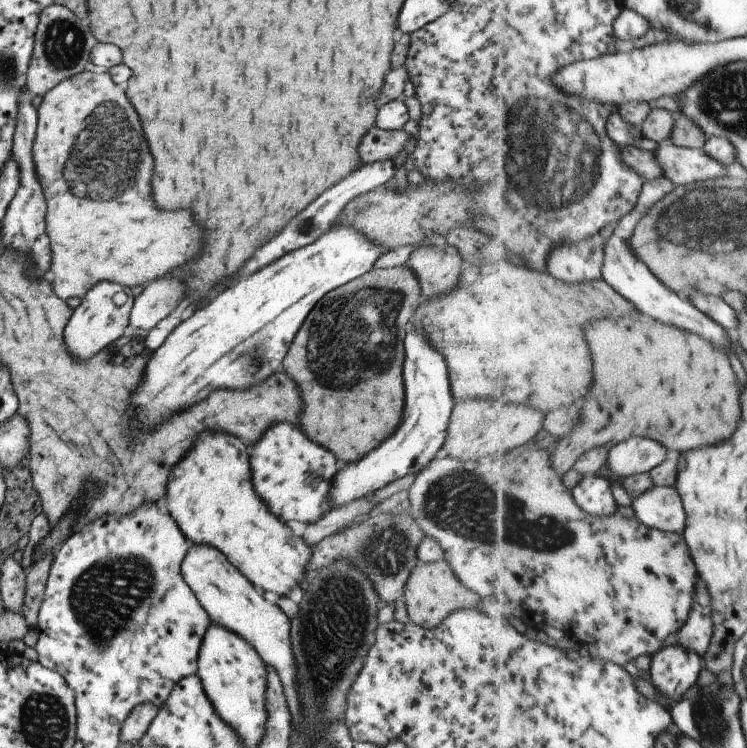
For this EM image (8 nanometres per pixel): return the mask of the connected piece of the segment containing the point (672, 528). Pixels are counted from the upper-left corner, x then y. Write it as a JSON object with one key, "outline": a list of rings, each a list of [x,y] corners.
{"outline":[[[655,485],[635,499],[636,516],[652,528],[674,534],[685,534],[688,524],[687,506],[678,487]]]}

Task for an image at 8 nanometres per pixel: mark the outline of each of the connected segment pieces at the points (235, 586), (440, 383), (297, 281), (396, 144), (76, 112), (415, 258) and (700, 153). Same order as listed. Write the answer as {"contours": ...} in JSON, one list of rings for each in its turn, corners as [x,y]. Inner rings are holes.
{"contours":[[[[190,543],[180,566],[180,574],[208,612],[209,620],[240,634],[260,654],[260,658],[276,670],[292,716],[291,730],[298,730],[302,708],[298,692],[298,668],[294,664],[292,652],[291,619],[288,615],[276,603],[266,600],[263,591],[255,587],[216,547]]],[[[409,327],[404,338],[404,348],[405,404],[400,424],[396,432],[388,437],[388,442],[380,444],[360,460],[339,468],[332,480],[331,490],[328,492],[330,508],[324,512],[324,515],[334,508],[346,506],[358,498],[372,495],[376,490],[384,488],[394,480],[419,473],[436,456],[442,454],[442,445],[446,440],[446,430],[448,430],[455,405],[450,390],[446,360],[442,354],[432,348],[428,338],[419,330],[413,330],[413,327]]],[[[332,226],[313,243],[292,250],[274,264],[258,270],[256,274],[238,280],[228,292],[218,294],[204,308],[182,321],[156,349],[144,368],[138,392],[132,402],[138,408],[140,422],[154,426],[162,418],[176,416],[176,410],[188,410],[192,404],[206,398],[212,388],[250,388],[266,380],[270,374],[282,370],[282,360],[290,342],[310,312],[323,296],[374,268],[374,262],[383,254],[382,248],[370,242],[362,232],[350,226]]],[[[372,128],[360,142],[362,162],[373,163],[396,158],[406,146],[411,145],[411,139],[412,136],[404,129],[387,131]]],[[[84,70],[72,78],[63,80],[58,86],[46,92],[42,103],[37,108],[37,131],[36,140],[34,140],[34,146],[32,147],[32,158],[34,160],[34,166],[36,166],[36,176],[38,176],[40,184],[42,184],[44,198],[46,198],[46,234],[50,238],[52,248],[52,266],[50,266],[49,279],[52,288],[54,288],[54,294],[58,294],[58,298],[62,298],[62,300],[68,300],[68,298],[74,298],[74,296],[84,298],[86,292],[90,288],[94,288],[98,282],[115,282],[128,288],[135,286],[143,287],[144,283],[150,284],[150,280],[162,278],[172,268],[188,262],[200,250],[200,246],[202,246],[202,242],[200,242],[202,240],[202,232],[192,222],[192,216],[188,214],[188,210],[160,212],[160,210],[154,208],[152,194],[150,194],[150,188],[148,188],[150,186],[150,178],[152,178],[154,162],[152,162],[152,156],[148,152],[148,144],[146,144],[146,138],[144,138],[144,132],[142,132],[140,118],[136,116],[136,112],[134,112],[132,104],[128,102],[128,96],[124,94],[124,90],[118,88],[112,82],[108,71],[95,73]],[[94,172],[98,172],[96,178],[100,180],[100,184],[94,184]]],[[[441,240],[427,246],[416,245],[404,266],[417,276],[422,297],[432,299],[450,294],[458,286],[463,261],[457,248]]],[[[672,139],[659,144],[660,148],[654,150],[660,166],[664,168],[665,176],[671,178],[677,185],[692,185],[694,183],[706,182],[708,180],[717,180],[728,177],[730,168],[720,164],[715,158],[710,158],[704,149],[692,147],[683,147],[677,145]]]]}

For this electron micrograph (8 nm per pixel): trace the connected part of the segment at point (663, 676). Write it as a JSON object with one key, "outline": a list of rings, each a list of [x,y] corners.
{"outline":[[[671,643],[652,656],[648,676],[658,688],[658,699],[664,702],[667,698],[673,698],[679,702],[697,686],[704,667],[705,657],[701,654]]]}

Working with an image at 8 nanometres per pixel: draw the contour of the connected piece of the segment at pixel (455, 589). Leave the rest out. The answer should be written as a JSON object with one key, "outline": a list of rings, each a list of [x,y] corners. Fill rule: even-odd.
{"outline":[[[445,560],[421,562],[416,566],[408,577],[403,598],[410,621],[427,629],[440,626],[447,616],[458,610],[482,609],[480,596],[463,586],[463,582],[460,582],[452,567]]]}

